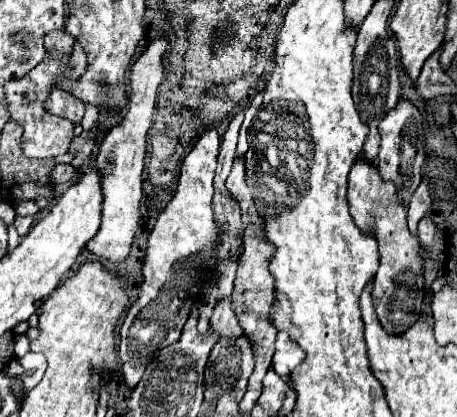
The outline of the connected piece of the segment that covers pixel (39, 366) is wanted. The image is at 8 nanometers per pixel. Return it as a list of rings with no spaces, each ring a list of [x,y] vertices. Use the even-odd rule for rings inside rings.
[[[30,351],[30,353],[26,353],[26,355],[20,357],[18,363],[26,369],[26,373],[38,373],[38,383],[40,383],[42,375],[46,371],[46,359],[44,359],[44,355]]]

